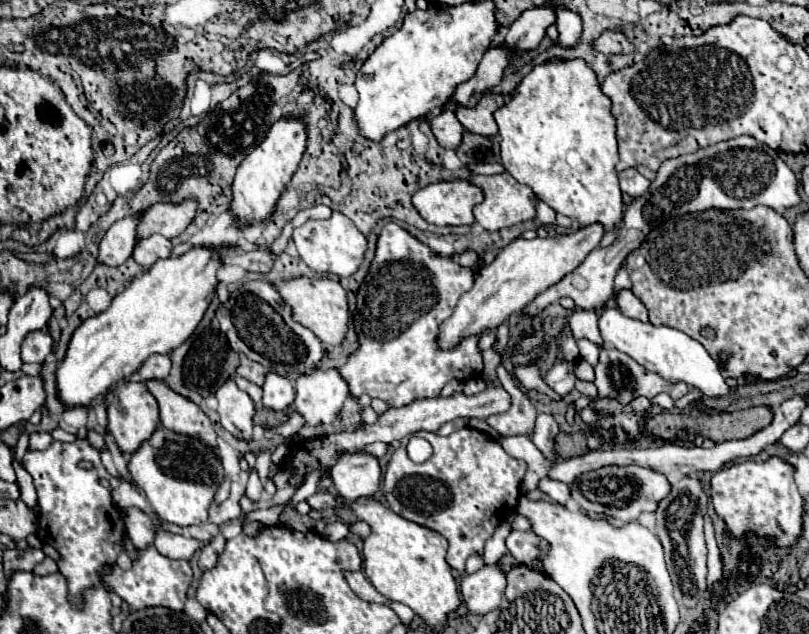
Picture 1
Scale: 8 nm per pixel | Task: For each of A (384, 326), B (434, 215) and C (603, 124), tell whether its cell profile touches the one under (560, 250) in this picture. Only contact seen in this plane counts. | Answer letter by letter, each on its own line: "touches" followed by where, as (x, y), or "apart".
A: touches (451, 314)
B: apart
C: touches (592, 223)

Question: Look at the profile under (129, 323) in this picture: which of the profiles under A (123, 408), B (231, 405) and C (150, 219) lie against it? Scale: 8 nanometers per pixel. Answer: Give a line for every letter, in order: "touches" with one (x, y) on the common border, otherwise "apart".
A: touches (117, 384)
B: apart
C: apart

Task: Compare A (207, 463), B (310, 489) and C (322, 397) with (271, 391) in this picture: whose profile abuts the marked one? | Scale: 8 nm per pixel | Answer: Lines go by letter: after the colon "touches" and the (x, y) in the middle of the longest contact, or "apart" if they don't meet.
A: apart
B: apart
C: touches (295, 391)

